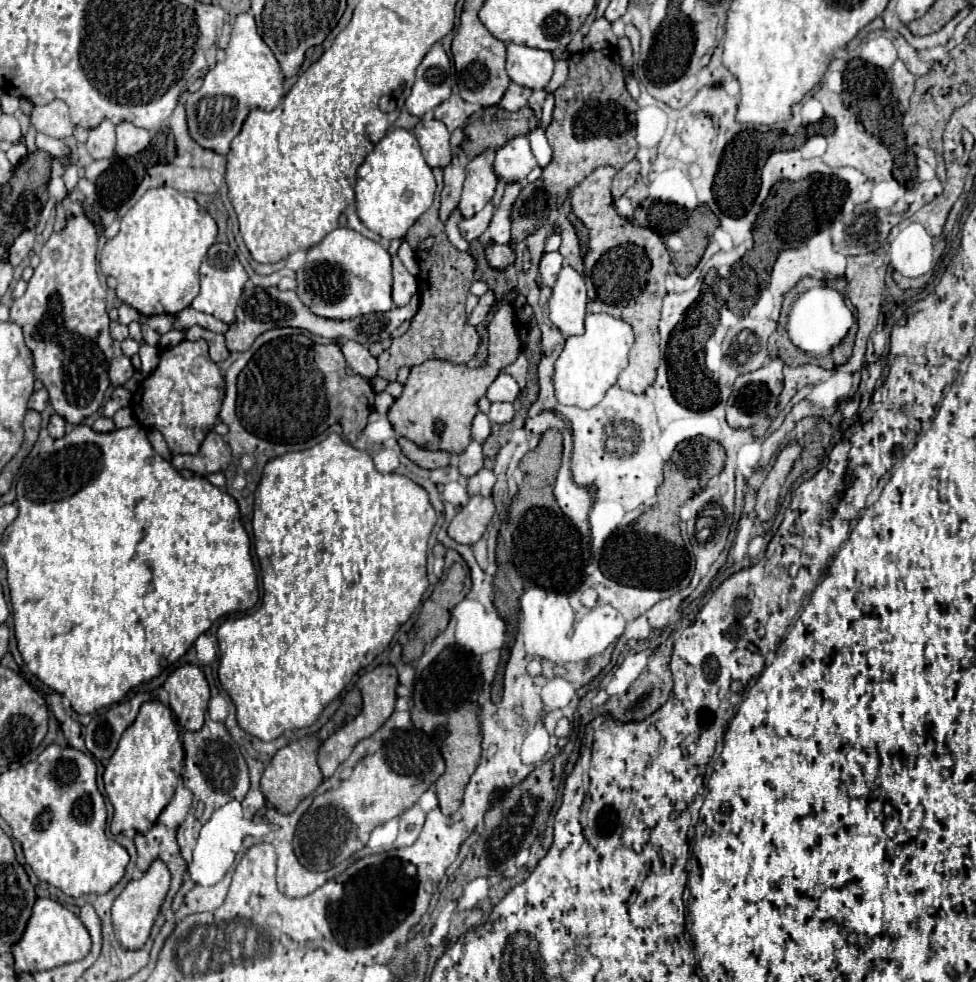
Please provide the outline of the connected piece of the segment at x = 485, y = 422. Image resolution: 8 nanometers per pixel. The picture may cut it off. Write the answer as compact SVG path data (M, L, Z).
M480 412L472 422L472 438L482 444L488 436L490 436L490 420L486 414Z

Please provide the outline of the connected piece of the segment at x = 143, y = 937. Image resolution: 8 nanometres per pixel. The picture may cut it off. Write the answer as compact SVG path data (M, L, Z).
M162 860L152 862L150 870L140 880L128 882L128 886L122 890L122 894L116 898L116 902L112 906L112 924L114 924L114 932L116 932L116 938L122 944L122 948L140 950L144 946L144 942L148 940L152 926L160 914L168 888L170 888L170 872Z

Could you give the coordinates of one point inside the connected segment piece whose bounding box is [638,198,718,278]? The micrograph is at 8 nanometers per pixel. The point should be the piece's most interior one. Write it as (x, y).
(695, 227)

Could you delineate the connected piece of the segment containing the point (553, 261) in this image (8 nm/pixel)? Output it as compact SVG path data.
M548 252L542 256L542 262L540 262L540 274L542 274L542 280L546 286L554 286L556 282L556 276L562 268L562 254L560 252Z

